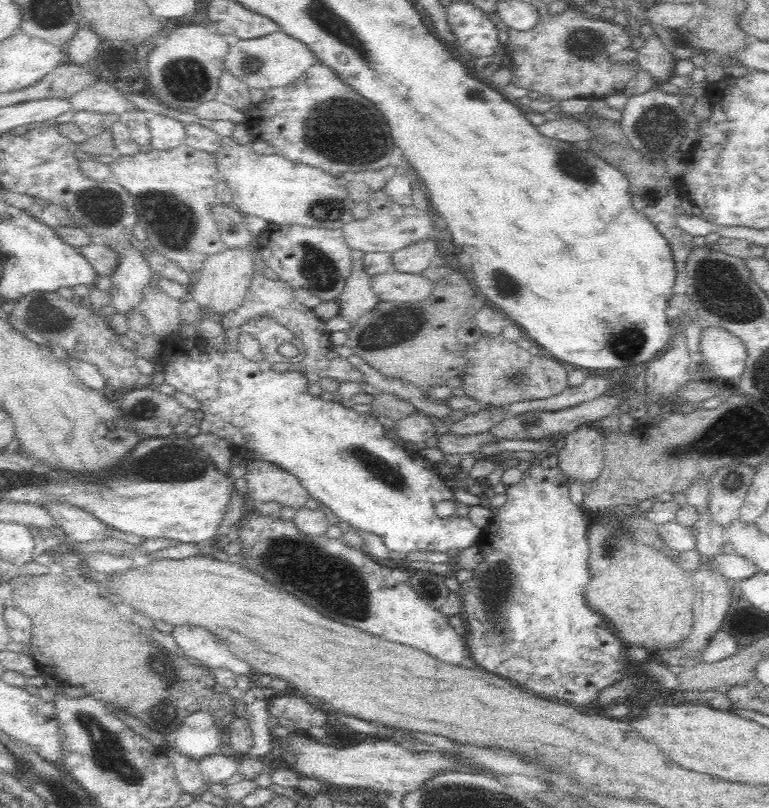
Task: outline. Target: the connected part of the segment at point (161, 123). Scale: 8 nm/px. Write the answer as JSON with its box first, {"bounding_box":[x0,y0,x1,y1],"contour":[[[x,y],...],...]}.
{"bounding_box":[150,114,185,150],"contour":[[[162,114],[150,115],[150,133],[152,148],[168,150],[185,143],[185,125],[176,118]]]}

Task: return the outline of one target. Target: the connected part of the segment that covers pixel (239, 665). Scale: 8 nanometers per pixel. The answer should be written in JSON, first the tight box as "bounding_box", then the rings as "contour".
{"bounding_box":[171,626,256,676],"contour":[[[177,626],[172,629],[171,636],[187,657],[201,660],[202,666],[210,670],[226,669],[236,676],[256,676],[253,668],[245,660],[230,653],[224,642],[216,640],[208,630],[200,626]]]}

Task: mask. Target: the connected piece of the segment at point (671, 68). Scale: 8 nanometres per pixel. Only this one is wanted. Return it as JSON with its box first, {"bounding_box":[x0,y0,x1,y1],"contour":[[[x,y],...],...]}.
{"bounding_box":[635,38,678,88],"contour":[[[656,38],[645,39],[641,45],[637,44],[636,48],[635,65],[651,76],[654,88],[669,82],[669,78],[675,74],[678,59],[666,51],[661,41]]]}

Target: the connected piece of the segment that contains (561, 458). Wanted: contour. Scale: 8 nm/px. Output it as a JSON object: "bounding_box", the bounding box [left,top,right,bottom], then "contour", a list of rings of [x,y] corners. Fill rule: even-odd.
{"bounding_box":[558,424,604,483],"contour":[[[590,424],[563,436],[566,445],[558,452],[558,462],[564,476],[582,483],[594,480],[603,466],[604,431]]]}

